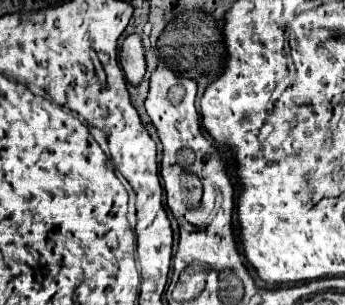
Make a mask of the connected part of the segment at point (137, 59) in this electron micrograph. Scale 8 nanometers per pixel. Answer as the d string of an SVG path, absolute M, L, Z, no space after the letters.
M129 34L121 48L119 48L119 60L125 72L125 78L131 86L139 86L145 72L147 72L147 62L145 62L145 48L143 48L143 38L139 34Z

